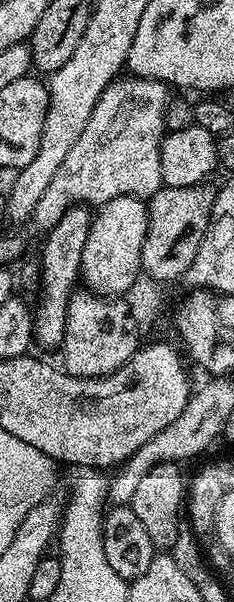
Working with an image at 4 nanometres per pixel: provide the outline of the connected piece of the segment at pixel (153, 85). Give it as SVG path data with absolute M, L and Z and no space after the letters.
M124 75L110 82L106 91L102 91L90 115L90 123L86 123L86 131L78 135L78 143L74 143L74 148L71 149L70 155L66 155L62 167L58 167L58 175L50 179L50 187L46 187L46 195L38 199L38 205L32 212L31 224L37 225L41 231L50 230L62 219L64 212L77 203L83 203L88 207L99 207L110 199L118 199L118 195L145 199L153 197L164 185L160 145L164 141L166 132L165 119L169 100L169 86L163 81L154 80L153 77Z

